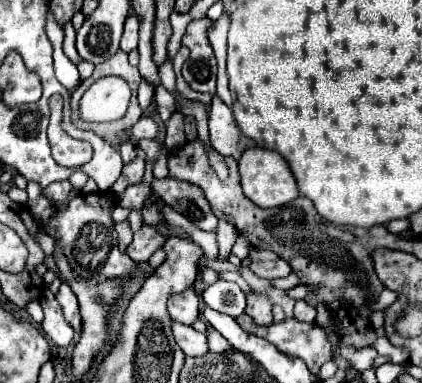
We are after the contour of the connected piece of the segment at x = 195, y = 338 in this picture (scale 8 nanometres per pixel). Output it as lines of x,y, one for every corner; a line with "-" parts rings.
173,320
171,324
171,332
179,344
179,348
187,354
187,356
203,356
209,346
207,346
207,336
193,330
187,324
179,324
177,320

